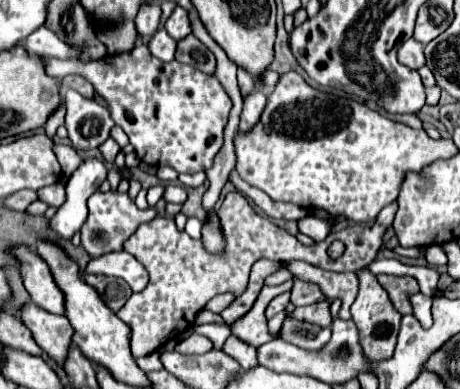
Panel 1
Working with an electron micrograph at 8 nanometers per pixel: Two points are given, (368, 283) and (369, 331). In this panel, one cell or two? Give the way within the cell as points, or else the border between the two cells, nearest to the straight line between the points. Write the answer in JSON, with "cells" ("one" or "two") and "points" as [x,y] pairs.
{"cells":"one","points":[[367,323]]}

